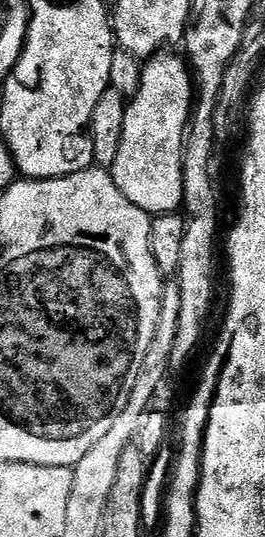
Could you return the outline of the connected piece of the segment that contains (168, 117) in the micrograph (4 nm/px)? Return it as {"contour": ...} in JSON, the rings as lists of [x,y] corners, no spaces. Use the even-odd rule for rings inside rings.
{"contour":[[[161,51],[147,58],[140,71],[140,86],[127,102],[126,123],[122,127],[122,147],[110,166],[114,183],[140,209],[150,215],[174,213],[184,200],[184,128],[192,115],[194,78],[183,56]]]}

